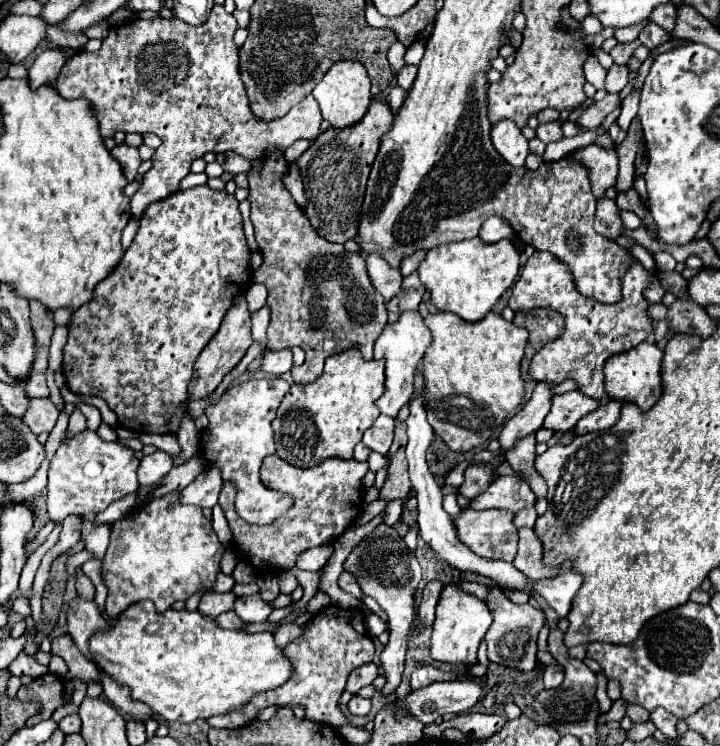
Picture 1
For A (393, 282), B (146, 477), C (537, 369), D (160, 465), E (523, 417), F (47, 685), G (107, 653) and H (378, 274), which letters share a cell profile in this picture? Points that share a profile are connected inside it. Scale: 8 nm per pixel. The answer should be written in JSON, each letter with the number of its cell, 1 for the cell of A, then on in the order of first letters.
{"A":1,"B":2,"C":3,"D":2,"E":4,"F":5,"G":6,"H":1}

